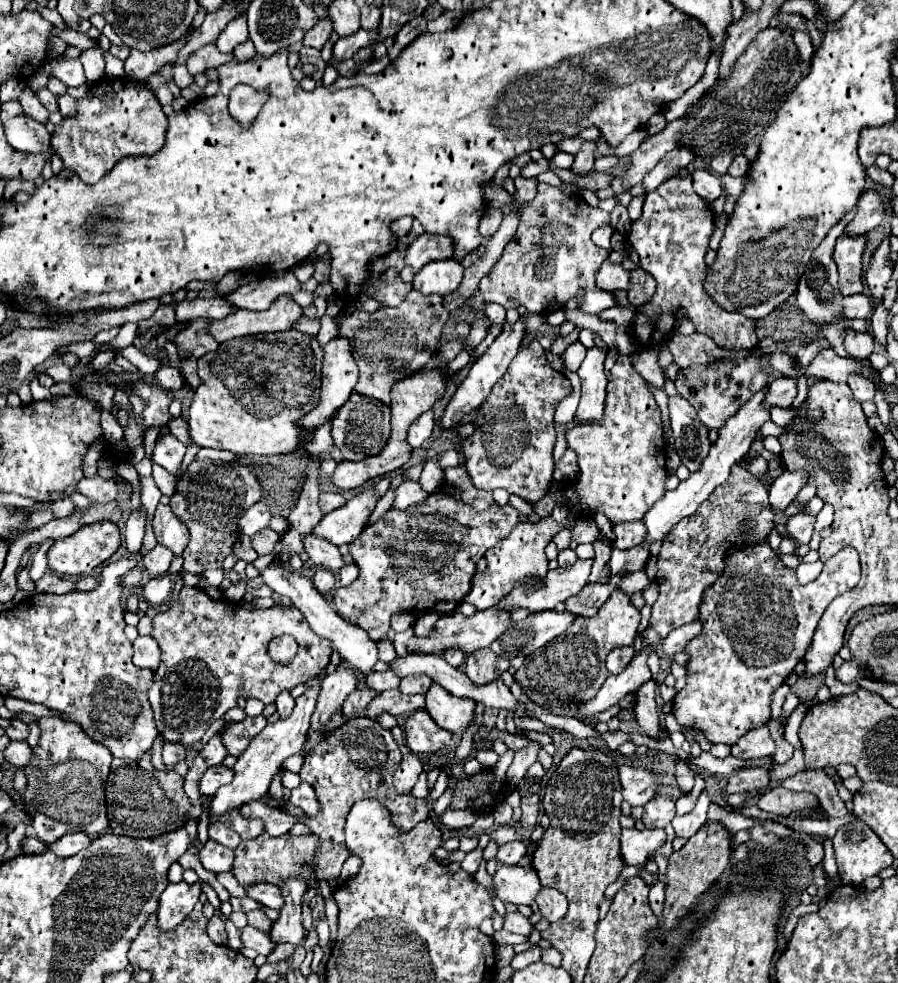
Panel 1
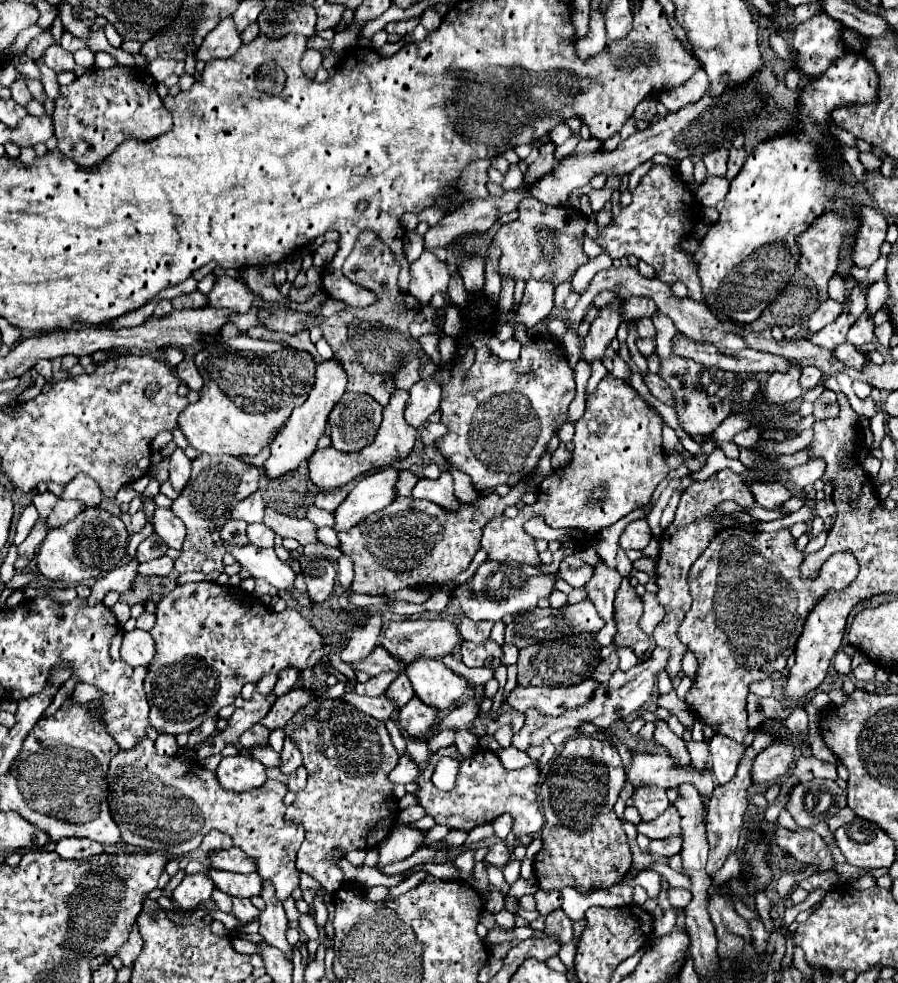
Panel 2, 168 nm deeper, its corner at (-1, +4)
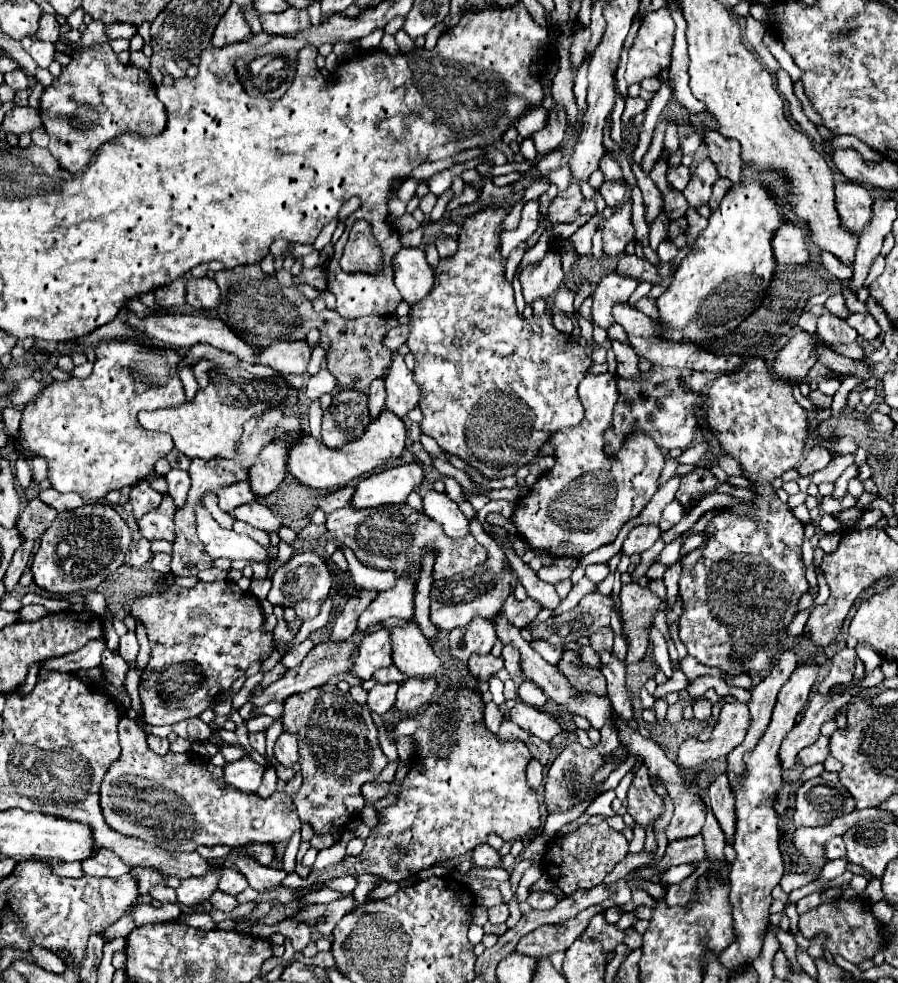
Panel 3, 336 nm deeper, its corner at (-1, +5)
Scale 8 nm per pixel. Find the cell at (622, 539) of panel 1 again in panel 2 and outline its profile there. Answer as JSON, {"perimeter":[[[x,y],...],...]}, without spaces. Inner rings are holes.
{"perimeter":[[[637,519],[637,521],[631,521],[625,527],[625,531],[623,531],[621,539],[619,539],[619,545],[625,551],[627,549],[639,549],[641,551],[641,549],[645,549],[649,545],[651,537],[653,537],[653,533],[651,533],[651,527],[649,527],[647,519]]]}

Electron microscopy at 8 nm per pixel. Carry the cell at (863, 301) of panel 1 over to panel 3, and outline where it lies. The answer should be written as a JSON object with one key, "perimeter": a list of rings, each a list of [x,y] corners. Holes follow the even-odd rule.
{"perimeter":[[[811,306],[811,308],[803,308],[797,326],[799,326],[803,332],[807,332],[807,334],[815,334],[817,320],[819,320],[819,316],[821,316],[823,312],[825,312],[825,306]]]}

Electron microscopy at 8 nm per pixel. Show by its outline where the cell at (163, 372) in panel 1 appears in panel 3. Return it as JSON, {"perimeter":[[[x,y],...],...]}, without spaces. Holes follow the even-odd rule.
{"perimeter":[[[199,360],[197,364],[191,366],[191,372],[193,372],[193,376],[195,376],[199,388],[205,388],[205,386],[207,386],[207,382],[209,382],[207,372],[209,372],[211,368],[213,368],[213,364],[211,364],[209,360]]]}

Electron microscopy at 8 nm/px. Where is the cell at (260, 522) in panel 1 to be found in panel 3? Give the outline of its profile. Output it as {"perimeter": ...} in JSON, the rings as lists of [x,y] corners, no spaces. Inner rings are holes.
{"perimeter":[[[237,482],[225,490],[221,490],[219,494],[219,508],[223,512],[231,512],[243,504],[251,504],[255,502],[257,496],[253,494],[251,490],[251,484],[249,482]]]}

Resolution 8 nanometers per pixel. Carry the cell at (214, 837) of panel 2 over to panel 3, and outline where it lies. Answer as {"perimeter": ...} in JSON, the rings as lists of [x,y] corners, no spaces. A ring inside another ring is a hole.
{"perimeter":[[[199,846],[197,852],[201,854],[201,858],[205,860],[219,860],[219,858],[225,858],[229,854],[229,846]]]}

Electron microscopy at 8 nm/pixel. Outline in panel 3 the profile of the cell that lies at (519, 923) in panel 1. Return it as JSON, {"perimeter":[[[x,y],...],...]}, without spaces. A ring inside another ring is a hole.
{"perimeter":[[[499,904],[489,910],[489,922],[493,922],[493,924],[503,924],[507,918],[509,918],[507,904]]]}

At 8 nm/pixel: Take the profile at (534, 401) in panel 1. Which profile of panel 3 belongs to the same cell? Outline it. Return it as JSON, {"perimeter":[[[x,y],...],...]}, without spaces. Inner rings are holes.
{"perimeter":[[[489,208],[485,212],[479,212],[475,216],[469,216],[463,224],[463,230],[459,234],[459,250],[457,254],[451,258],[451,260],[441,260],[439,266],[437,266],[437,282],[431,290],[431,294],[427,298],[423,298],[423,302],[417,302],[411,306],[411,332],[409,332],[409,338],[407,338],[407,346],[409,350],[413,352],[415,356],[415,370],[413,370],[413,376],[417,378],[421,390],[423,390],[423,398],[421,398],[421,412],[423,412],[423,422],[421,422],[421,430],[423,434],[431,436],[437,440],[437,444],[461,458],[467,466],[475,468],[481,476],[485,476],[487,480],[493,480],[493,478],[505,478],[505,476],[515,476],[515,466],[527,466],[531,460],[535,460],[535,456],[539,454],[541,446],[549,440],[551,434],[555,434],[557,430],[561,428],[567,428],[567,426],[577,426],[583,416],[585,416],[585,410],[581,406],[581,400],[579,400],[579,394],[577,394],[577,386],[579,382],[585,378],[587,374],[587,368],[593,364],[591,362],[591,356],[587,354],[587,350],[577,342],[573,340],[573,336],[567,336],[567,334],[561,334],[553,322],[551,322],[551,312],[547,312],[545,316],[537,318],[537,316],[531,316],[531,318],[523,318],[521,314],[517,314],[517,308],[515,308],[515,298],[513,298],[513,286],[505,280],[505,270],[501,266],[501,260],[499,260],[499,224],[503,220],[503,216],[507,214],[509,208]],[[483,462],[489,462],[489,464],[497,464],[501,468],[483,468]]]}

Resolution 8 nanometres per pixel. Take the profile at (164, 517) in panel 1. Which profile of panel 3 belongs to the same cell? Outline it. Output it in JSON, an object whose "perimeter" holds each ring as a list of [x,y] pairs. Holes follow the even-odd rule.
{"perimeter":[[[167,496],[163,498],[161,506],[149,514],[145,514],[141,520],[139,520],[139,530],[145,538],[149,540],[157,540],[157,538],[163,538],[163,540],[169,540],[173,542],[175,540],[175,504],[173,504],[173,498]]]}

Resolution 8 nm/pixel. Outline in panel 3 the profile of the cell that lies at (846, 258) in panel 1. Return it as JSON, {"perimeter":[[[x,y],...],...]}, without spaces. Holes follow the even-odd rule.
{"perimeter":[[[833,294],[833,296],[829,296],[829,300],[825,302],[825,308],[827,308],[831,314],[841,316],[843,320],[849,316],[849,310],[845,308],[845,298],[843,298],[841,294]]]}

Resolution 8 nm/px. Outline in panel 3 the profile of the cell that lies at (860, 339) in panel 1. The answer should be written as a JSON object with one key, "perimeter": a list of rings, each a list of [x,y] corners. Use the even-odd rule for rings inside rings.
{"perimeter":[[[849,314],[847,324],[849,324],[851,328],[855,328],[855,330],[859,332],[859,336],[861,336],[863,340],[867,340],[867,342],[873,340],[873,338],[877,338],[877,336],[881,334],[881,328],[879,328],[879,324],[877,324],[877,320],[875,320],[873,316]]]}

